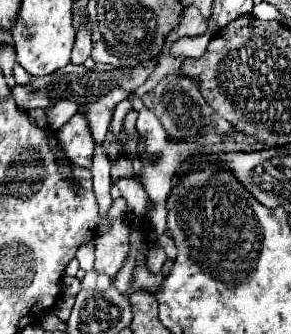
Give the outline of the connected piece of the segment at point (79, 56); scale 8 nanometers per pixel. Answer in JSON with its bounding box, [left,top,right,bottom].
[71,29,91,65]

